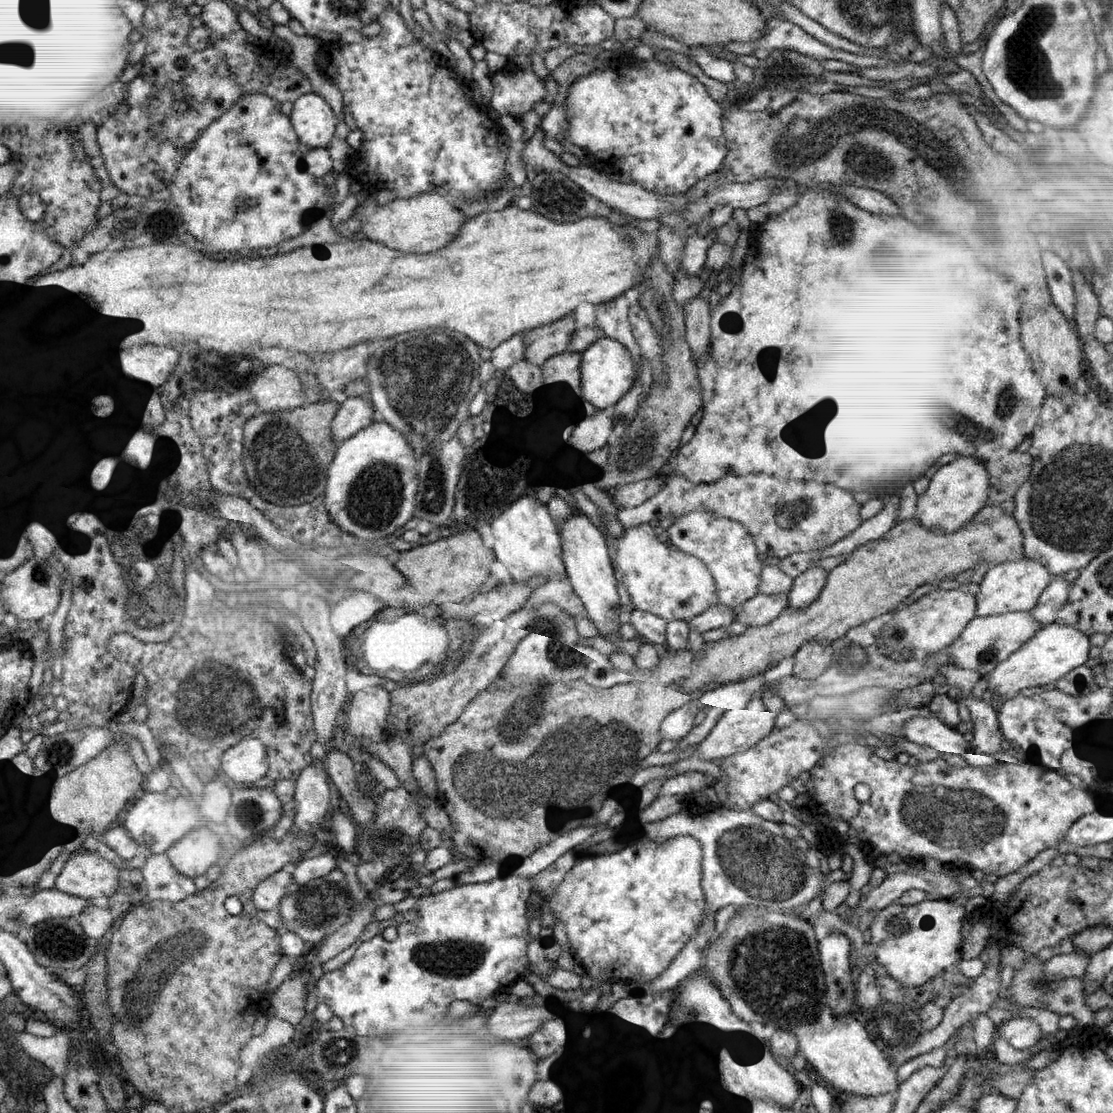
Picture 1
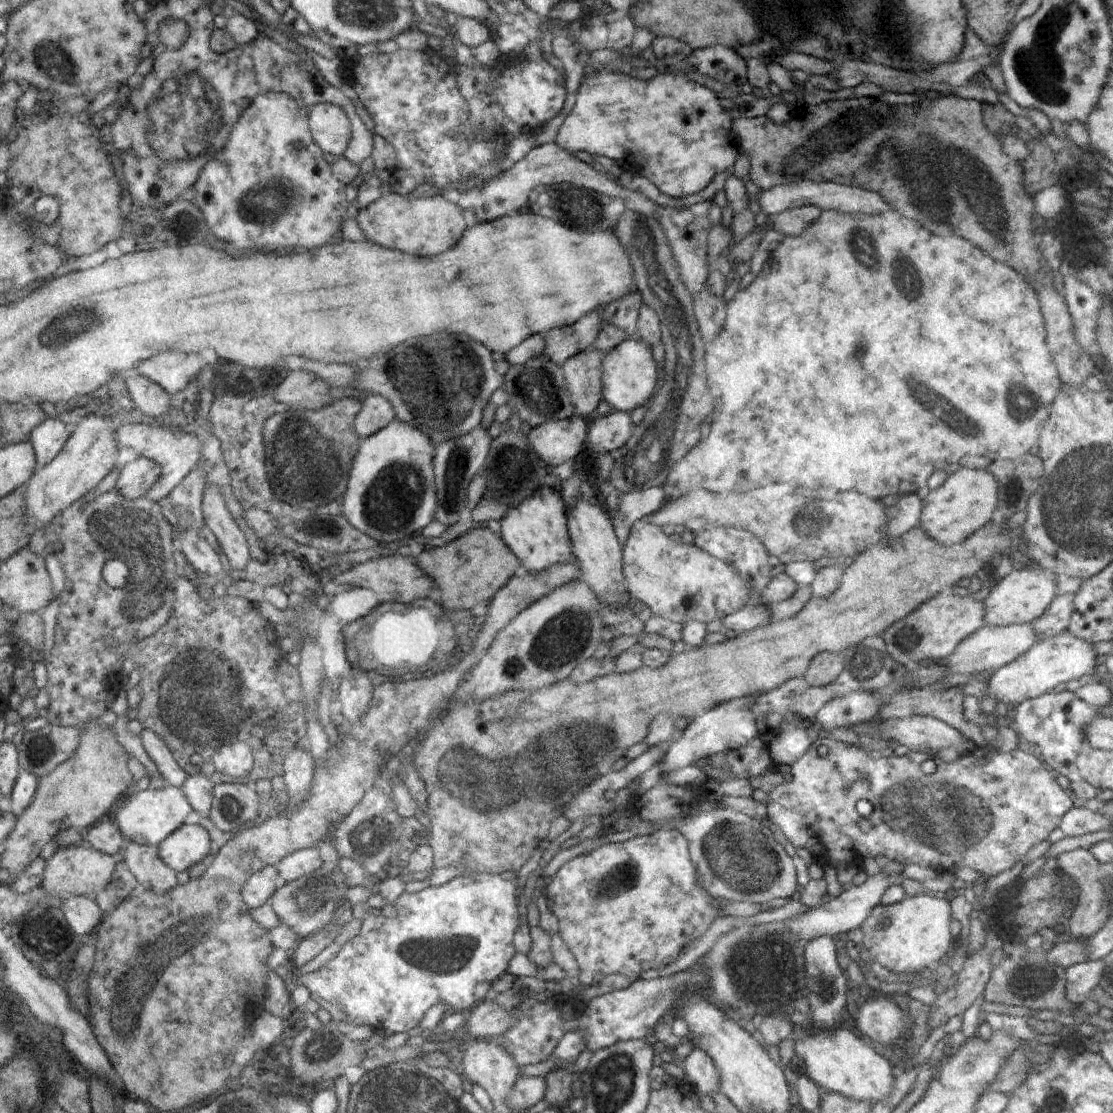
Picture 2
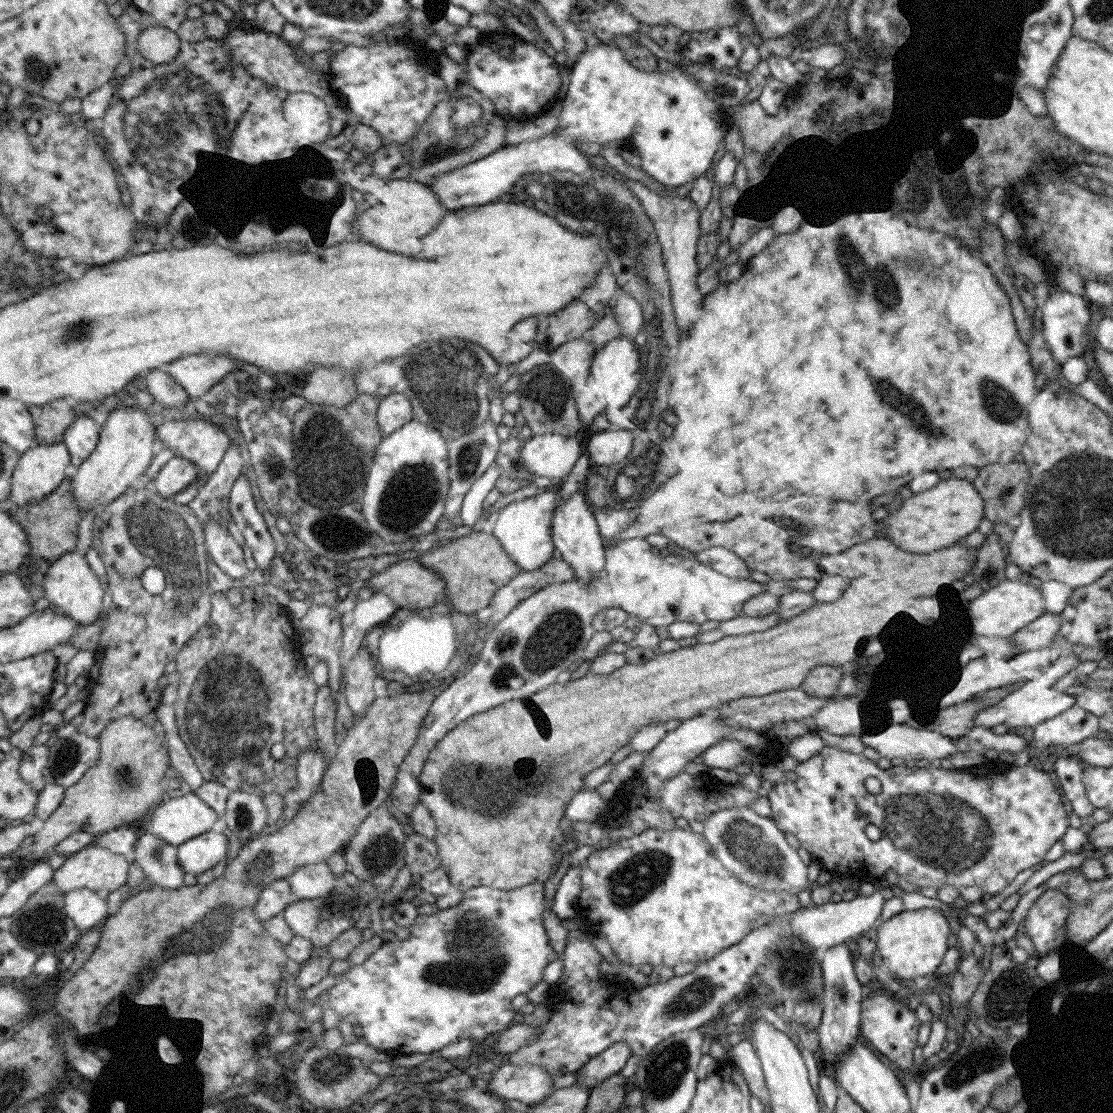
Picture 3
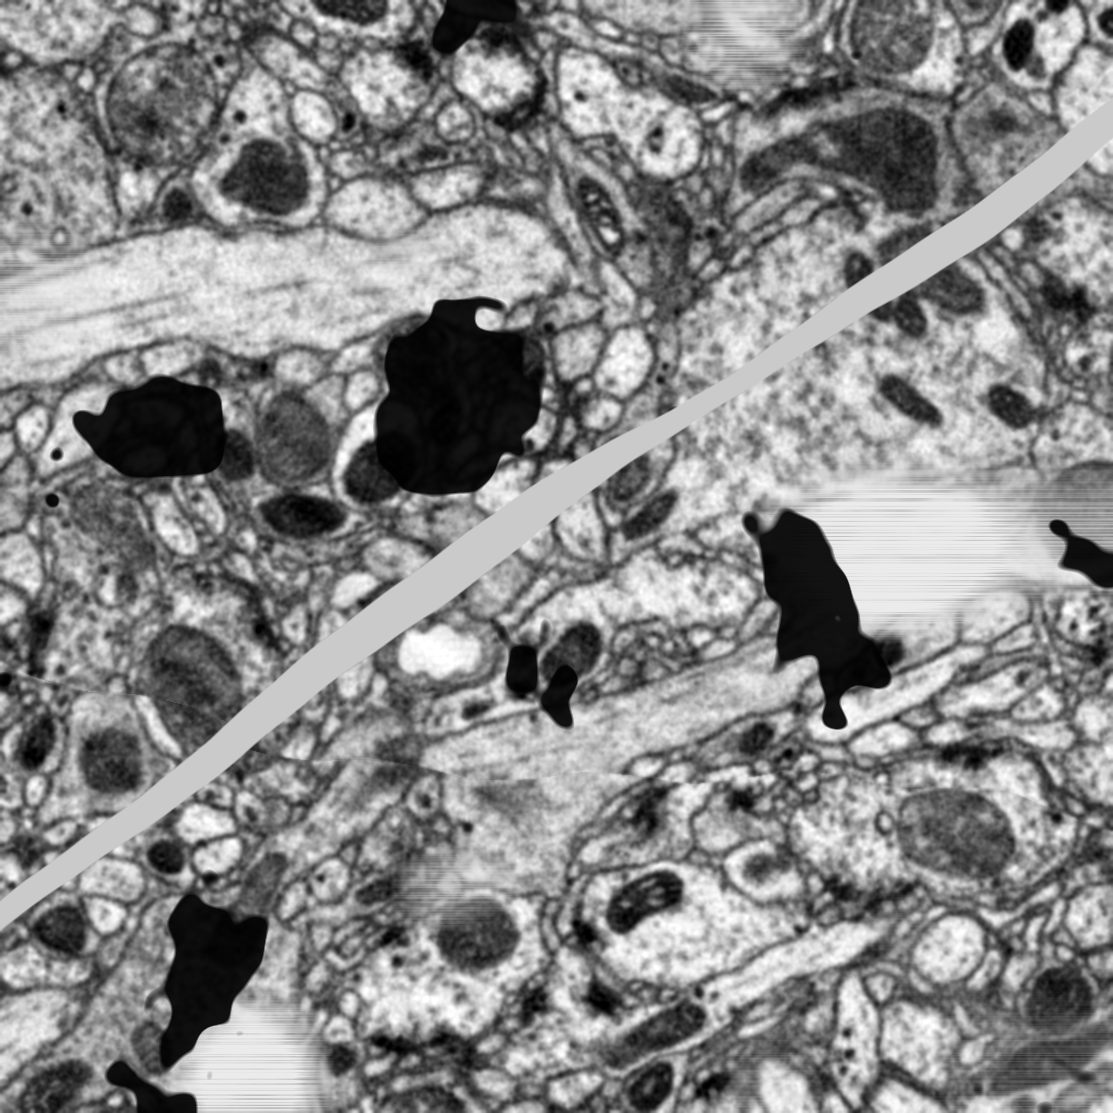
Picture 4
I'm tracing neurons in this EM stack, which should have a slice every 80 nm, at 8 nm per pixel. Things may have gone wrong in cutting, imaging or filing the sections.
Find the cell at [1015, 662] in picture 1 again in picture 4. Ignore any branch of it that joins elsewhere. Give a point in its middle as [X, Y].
[996, 694]

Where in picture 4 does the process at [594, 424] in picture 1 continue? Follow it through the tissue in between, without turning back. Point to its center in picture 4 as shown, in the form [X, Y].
[598, 413]

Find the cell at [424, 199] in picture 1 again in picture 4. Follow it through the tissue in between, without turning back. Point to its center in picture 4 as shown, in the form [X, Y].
[376, 210]

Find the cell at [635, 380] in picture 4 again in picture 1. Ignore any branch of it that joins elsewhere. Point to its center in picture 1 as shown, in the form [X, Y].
[609, 373]

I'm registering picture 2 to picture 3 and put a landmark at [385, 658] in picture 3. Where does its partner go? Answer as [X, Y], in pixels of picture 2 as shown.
[383, 649]

